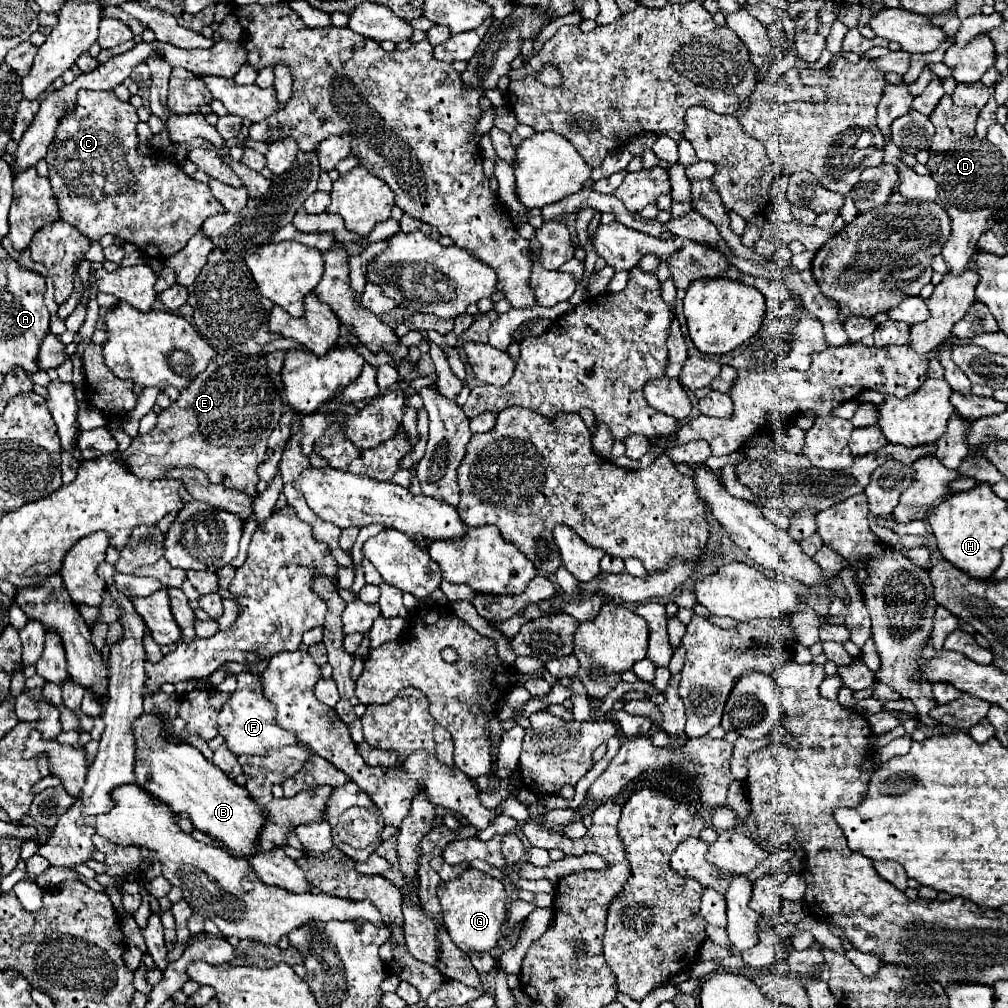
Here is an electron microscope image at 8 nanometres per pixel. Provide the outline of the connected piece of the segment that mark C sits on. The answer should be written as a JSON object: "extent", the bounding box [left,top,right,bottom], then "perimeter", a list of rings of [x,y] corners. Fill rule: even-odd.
{"extent":[45,90,227,260],"perimeter":[[[81,90],[77,94],[77,108],[61,120],[55,140],[49,146],[45,158],[49,164],[49,180],[59,202],[61,220],[73,224],[89,240],[99,240],[105,234],[113,234],[125,242],[131,242],[149,258],[167,260],[185,248],[189,238],[199,232],[201,224],[209,216],[227,210],[209,192],[207,184],[193,180],[177,162],[159,152],[151,156],[139,154],[139,138],[135,132],[137,122],[137,110],[129,102],[121,102],[113,90]]]}

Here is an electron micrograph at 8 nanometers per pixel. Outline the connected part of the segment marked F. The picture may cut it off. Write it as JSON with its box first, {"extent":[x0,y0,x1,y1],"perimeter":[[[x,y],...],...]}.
{"extent":[219,672,297,756],"perimeter":[[[241,672],[237,674],[237,690],[231,694],[227,704],[219,712],[219,734],[225,738],[225,744],[235,756],[241,756],[241,754],[265,756],[265,752],[271,748],[297,744],[297,736],[293,736],[289,730],[283,730],[275,722],[273,712],[275,712],[273,704],[269,704],[269,700],[265,700],[261,694],[259,676]]]}

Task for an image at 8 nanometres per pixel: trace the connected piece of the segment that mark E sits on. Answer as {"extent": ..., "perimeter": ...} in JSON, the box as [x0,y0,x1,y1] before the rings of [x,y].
{"extent":[121,352,283,498],"perimeter":[[[225,352],[225,354],[219,354],[205,368],[205,372],[201,372],[201,376],[197,376],[185,390],[181,390],[179,400],[173,402],[169,408],[165,408],[157,416],[157,424],[149,434],[135,436],[131,446],[121,454],[129,470],[135,472],[139,478],[163,478],[167,468],[197,466],[209,476],[211,482],[223,484],[225,488],[239,490],[239,492],[245,492],[247,496],[257,498],[259,494],[257,466],[265,460],[267,440],[281,416],[281,406],[283,406],[283,400],[277,394],[261,358]]]}

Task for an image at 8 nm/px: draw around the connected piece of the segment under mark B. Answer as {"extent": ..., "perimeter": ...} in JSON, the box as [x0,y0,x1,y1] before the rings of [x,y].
{"extent":[135,714,265,858],"perimeter":[[[143,714],[135,724],[135,778],[141,788],[151,792],[173,812],[185,812],[193,826],[215,842],[221,842],[235,858],[251,858],[259,848],[259,834],[265,826],[265,808],[257,804],[245,786],[227,778],[215,764],[189,744],[171,744],[163,732],[163,720],[151,714]]]}

